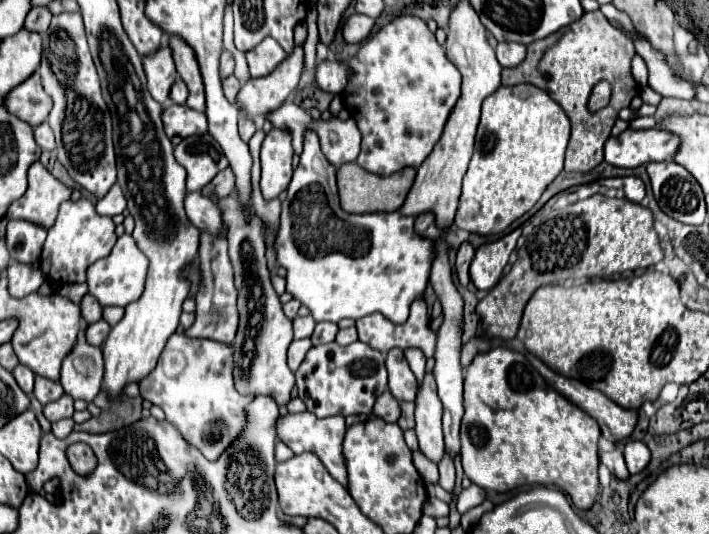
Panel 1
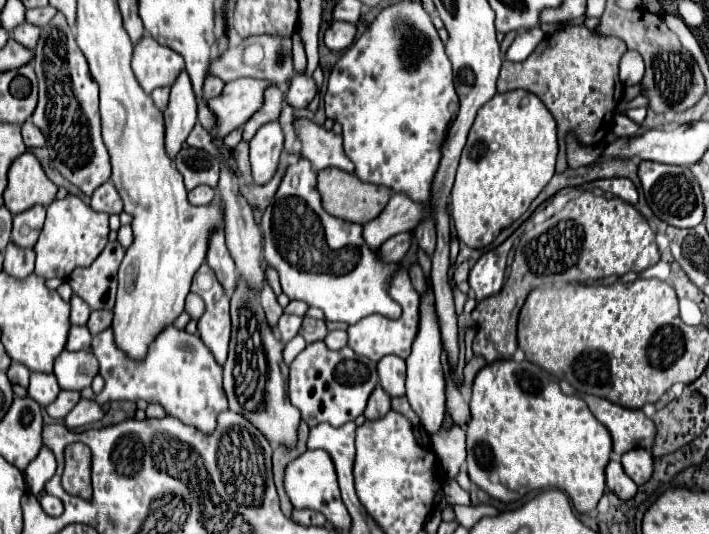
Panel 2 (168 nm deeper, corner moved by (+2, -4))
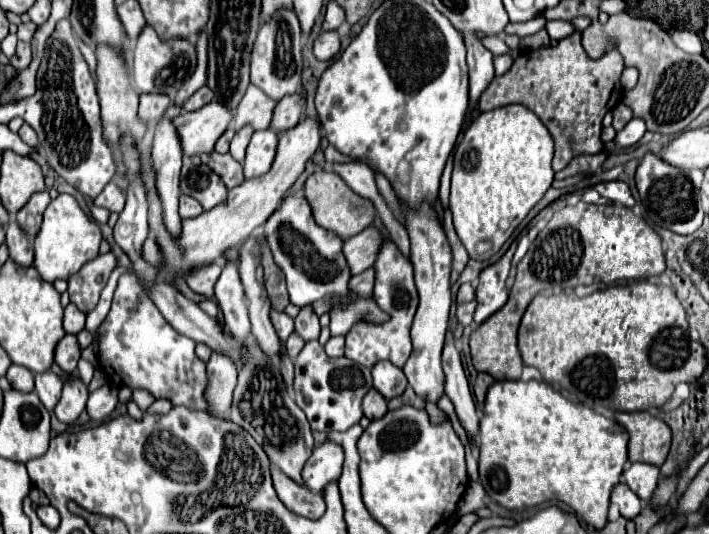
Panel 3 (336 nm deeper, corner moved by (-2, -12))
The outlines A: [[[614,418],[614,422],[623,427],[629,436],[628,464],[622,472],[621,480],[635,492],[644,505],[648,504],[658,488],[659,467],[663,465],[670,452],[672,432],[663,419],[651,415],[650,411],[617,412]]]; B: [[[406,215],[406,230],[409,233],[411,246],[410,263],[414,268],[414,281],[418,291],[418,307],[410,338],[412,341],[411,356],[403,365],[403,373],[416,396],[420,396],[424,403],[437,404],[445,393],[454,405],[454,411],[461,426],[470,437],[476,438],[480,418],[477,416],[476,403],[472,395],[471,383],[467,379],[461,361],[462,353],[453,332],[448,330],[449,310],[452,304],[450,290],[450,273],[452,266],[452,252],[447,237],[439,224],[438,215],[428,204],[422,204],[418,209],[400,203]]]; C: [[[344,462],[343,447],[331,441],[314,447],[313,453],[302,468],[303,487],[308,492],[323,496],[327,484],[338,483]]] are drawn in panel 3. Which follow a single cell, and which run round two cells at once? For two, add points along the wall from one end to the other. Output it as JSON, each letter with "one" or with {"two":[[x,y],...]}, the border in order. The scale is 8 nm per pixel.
{"A":{"two":[[628,463],[641,461],[658,467]]},"B":{"two":[[447,329],[441,351],[443,388],[445,392]]},"C":"one"}

